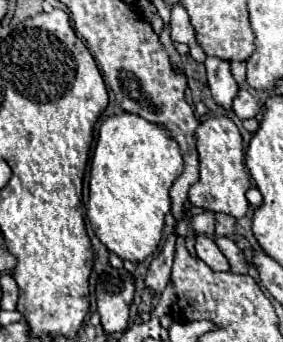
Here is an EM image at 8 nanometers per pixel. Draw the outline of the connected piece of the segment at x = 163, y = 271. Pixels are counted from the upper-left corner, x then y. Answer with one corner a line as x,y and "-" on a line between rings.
176,235
166,239
164,249
156,259
152,259
146,275
146,287
152,291
152,295
160,295
168,281
170,281
170,271
172,271
172,259
174,259
174,245
176,245

